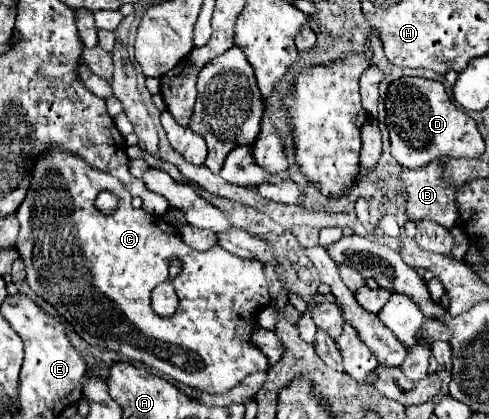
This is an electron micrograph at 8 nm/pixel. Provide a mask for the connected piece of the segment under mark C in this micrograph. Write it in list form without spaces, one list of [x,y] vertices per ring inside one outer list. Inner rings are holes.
[[[58,148],[42,152],[30,176],[30,188],[16,212],[20,222],[16,250],[26,266],[26,282],[72,324],[82,340],[120,352],[132,362],[146,364],[172,380],[208,394],[224,394],[248,374],[268,370],[268,360],[250,340],[250,324],[246,322],[272,302],[262,262],[232,256],[220,246],[208,252],[190,248],[162,216],[148,214],[142,208],[134,210],[130,206],[130,192],[126,192],[122,182],[102,170],[90,168],[82,156],[74,156],[72,152],[60,152]],[[100,190],[112,190],[120,198],[112,216],[102,216],[94,208],[94,198]],[[172,260],[180,260],[182,264],[180,274],[172,280],[180,306],[174,316],[160,318],[150,308],[150,292],[168,280]]]

